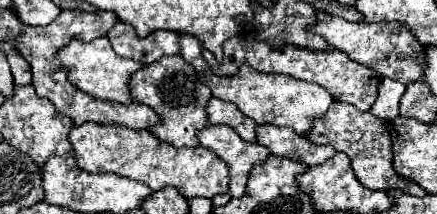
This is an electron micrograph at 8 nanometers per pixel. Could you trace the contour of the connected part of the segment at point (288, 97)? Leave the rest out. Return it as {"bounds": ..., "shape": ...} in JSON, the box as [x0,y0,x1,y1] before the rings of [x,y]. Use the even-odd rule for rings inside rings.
{"bounds":[179,35,333,135],"shape":[[[179,35],[179,45],[181,45],[181,57],[191,63],[197,71],[197,75],[201,77],[201,81],[211,87],[213,97],[235,103],[239,107],[239,111],[243,111],[243,115],[251,117],[257,125],[277,125],[277,127],[291,127],[295,133],[305,135],[311,125],[313,119],[319,115],[325,115],[325,111],[329,109],[329,105],[333,103],[333,97],[327,89],[319,87],[317,83],[307,83],[307,81],[299,81],[295,77],[289,75],[267,75],[267,73],[259,73],[253,67],[243,65],[239,69],[237,75],[233,77],[217,77],[211,73],[205,57],[203,57],[203,43],[199,43],[199,39],[195,39],[193,35]]]}

